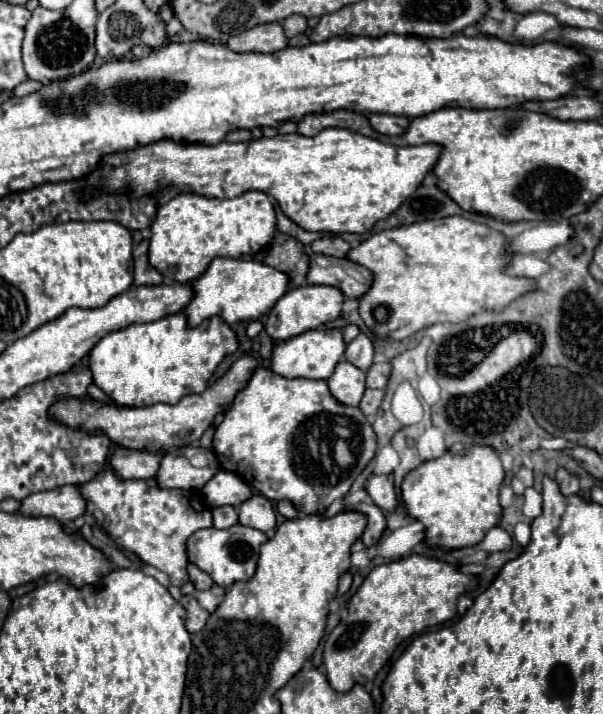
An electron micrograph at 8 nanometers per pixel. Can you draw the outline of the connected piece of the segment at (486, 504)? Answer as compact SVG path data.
M476 445L476 453L446 453L410 471L402 483L402 501L408 507L408 513L424 523L426 543L462 549L478 545L486 531L498 525L502 517L498 499L502 481L504 467L498 453L492 447Z

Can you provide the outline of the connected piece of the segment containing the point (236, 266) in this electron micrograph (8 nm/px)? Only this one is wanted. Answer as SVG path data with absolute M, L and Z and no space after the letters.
M216 257L206 273L192 283L194 299L184 309L188 317L188 325L196 327L204 319L218 315L226 323L240 323L240 321L254 321L268 313L272 305L288 291L290 277L274 269L262 261L246 261L246 259L232 259L232 257Z

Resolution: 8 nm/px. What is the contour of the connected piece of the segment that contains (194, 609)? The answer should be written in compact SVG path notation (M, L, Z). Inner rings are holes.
M192 595L182 597L182 599L180 599L180 605L182 605L182 607L186 609L186 613L188 613L188 617L186 617L186 629L188 629L190 633L198 633L198 631L206 625L210 613L204 611Z

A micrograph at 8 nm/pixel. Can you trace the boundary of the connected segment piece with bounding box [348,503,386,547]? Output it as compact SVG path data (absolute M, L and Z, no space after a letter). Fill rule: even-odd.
M358 503L354 507L348 507L348 511L360 511L360 513L366 513L368 515L368 527L362 535L362 543L366 547L372 547L380 541L384 529L386 529L386 517L382 513L382 509L374 503Z

